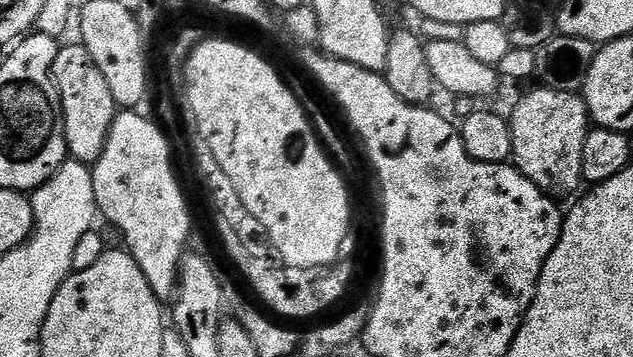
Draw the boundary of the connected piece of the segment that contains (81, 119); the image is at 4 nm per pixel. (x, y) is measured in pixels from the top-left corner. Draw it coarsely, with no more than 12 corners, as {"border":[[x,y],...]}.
{"border":[[83,43],[61,46],[52,80],[69,156],[95,165],[118,114]]}

